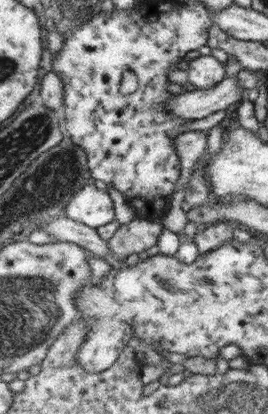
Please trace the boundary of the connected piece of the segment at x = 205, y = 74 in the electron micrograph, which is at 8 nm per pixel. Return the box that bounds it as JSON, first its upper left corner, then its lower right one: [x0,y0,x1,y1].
[189,54,227,90]

